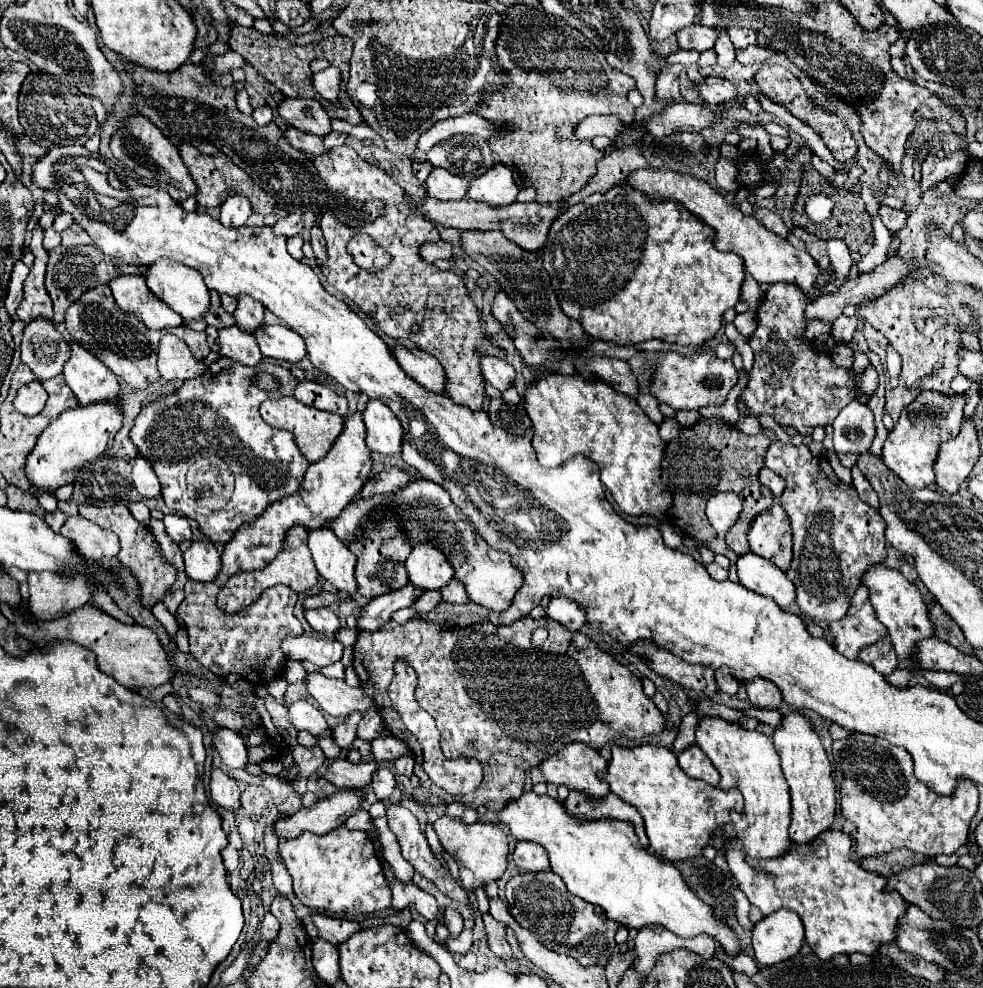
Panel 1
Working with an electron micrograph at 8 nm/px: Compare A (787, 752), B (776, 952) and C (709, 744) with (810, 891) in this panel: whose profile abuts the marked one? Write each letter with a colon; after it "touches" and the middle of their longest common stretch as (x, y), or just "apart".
A: touches (810, 841)
B: touches (795, 913)
C: touches (760, 857)

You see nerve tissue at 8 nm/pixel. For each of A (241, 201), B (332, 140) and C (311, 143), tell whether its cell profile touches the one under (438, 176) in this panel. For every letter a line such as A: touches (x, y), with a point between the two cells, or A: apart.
A: apart
B: apart
C: apart

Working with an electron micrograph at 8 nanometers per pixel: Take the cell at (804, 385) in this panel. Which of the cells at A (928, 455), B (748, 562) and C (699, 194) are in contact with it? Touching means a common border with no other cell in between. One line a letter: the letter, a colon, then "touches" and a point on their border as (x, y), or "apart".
A: apart
B: apart
C: touches (794, 286)

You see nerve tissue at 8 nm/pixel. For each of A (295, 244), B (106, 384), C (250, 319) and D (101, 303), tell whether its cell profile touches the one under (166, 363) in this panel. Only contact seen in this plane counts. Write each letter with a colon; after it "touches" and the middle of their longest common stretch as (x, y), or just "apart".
A: apart
B: apart
C: apart
D: touches (179, 339)

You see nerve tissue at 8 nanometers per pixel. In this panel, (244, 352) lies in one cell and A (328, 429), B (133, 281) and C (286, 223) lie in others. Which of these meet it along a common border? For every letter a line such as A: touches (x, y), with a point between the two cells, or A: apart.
A: apart
B: apart
C: apart

